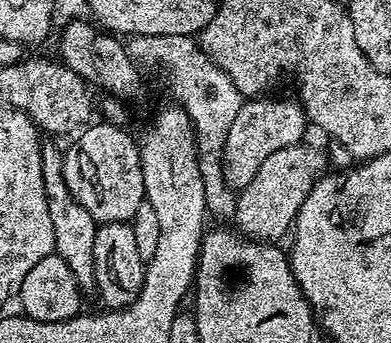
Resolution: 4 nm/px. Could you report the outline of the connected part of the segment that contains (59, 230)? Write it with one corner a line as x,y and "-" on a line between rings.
44,143
39,150
41,158
41,182
45,182
45,206
49,208
49,219
53,222
54,255
65,258
65,266
73,270
73,278
77,278
80,289
89,294
95,292
95,267
93,266
93,238
97,221
77,198
65,186
63,173
63,152
53,145

